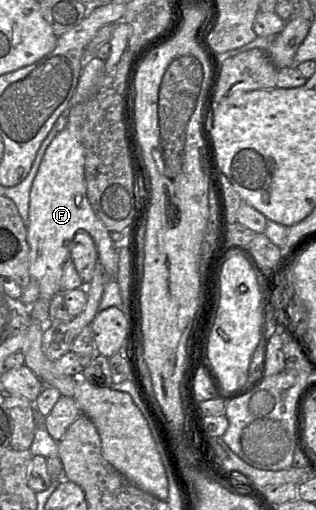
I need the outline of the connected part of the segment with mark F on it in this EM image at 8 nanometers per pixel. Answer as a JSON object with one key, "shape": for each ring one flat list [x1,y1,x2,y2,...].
{"shape":[[85,103,71,108,65,128,58,133,45,151,30,191,29,218,26,227,29,245,29,272,31,279,35,279,39,284,40,297,45,299,51,299,55,294,61,293,60,279,63,264,70,257,71,243,79,230,88,232,93,238,97,248,98,261,104,271,111,278,115,278,118,272,118,250,110,237,110,232,97,218,87,198,84,148,80,142,84,110]]}

